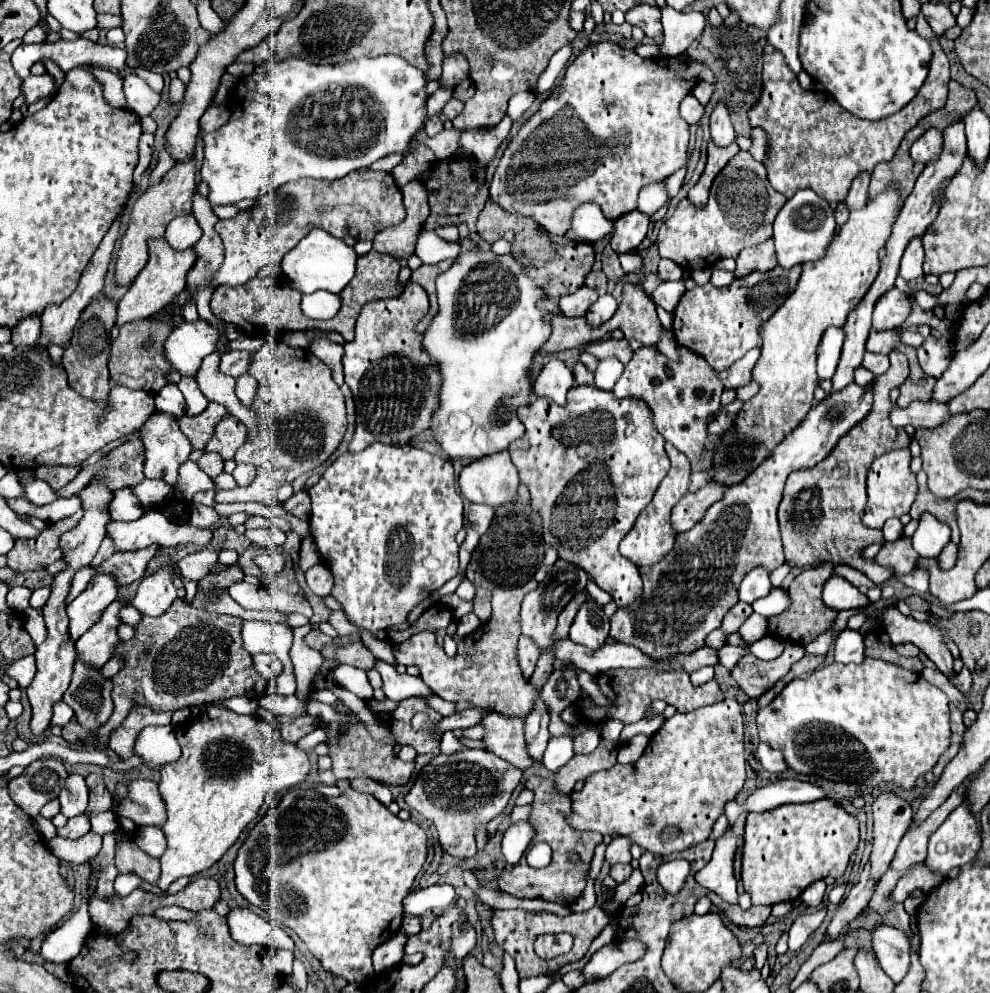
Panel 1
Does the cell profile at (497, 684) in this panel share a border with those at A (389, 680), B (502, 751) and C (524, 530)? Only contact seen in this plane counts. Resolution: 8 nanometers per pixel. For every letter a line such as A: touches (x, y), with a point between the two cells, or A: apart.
A: touches (425, 684)
B: touches (503, 715)
C: touches (506, 587)

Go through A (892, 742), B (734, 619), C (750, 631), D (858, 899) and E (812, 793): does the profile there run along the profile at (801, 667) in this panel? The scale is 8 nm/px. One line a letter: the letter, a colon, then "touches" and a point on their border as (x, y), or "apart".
A: touches (800, 677)
B: apart
C: apart
D: apart
E: apart

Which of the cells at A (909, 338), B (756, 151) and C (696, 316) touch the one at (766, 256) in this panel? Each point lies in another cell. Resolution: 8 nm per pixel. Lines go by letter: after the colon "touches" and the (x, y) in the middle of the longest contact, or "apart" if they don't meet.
A: apart
B: apart
C: touches (756, 270)

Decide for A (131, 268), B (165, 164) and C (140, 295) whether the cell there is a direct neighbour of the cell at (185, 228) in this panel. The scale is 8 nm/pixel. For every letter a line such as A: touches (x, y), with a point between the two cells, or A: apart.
A: touches (172, 219)
B: apart
C: touches (173, 248)

